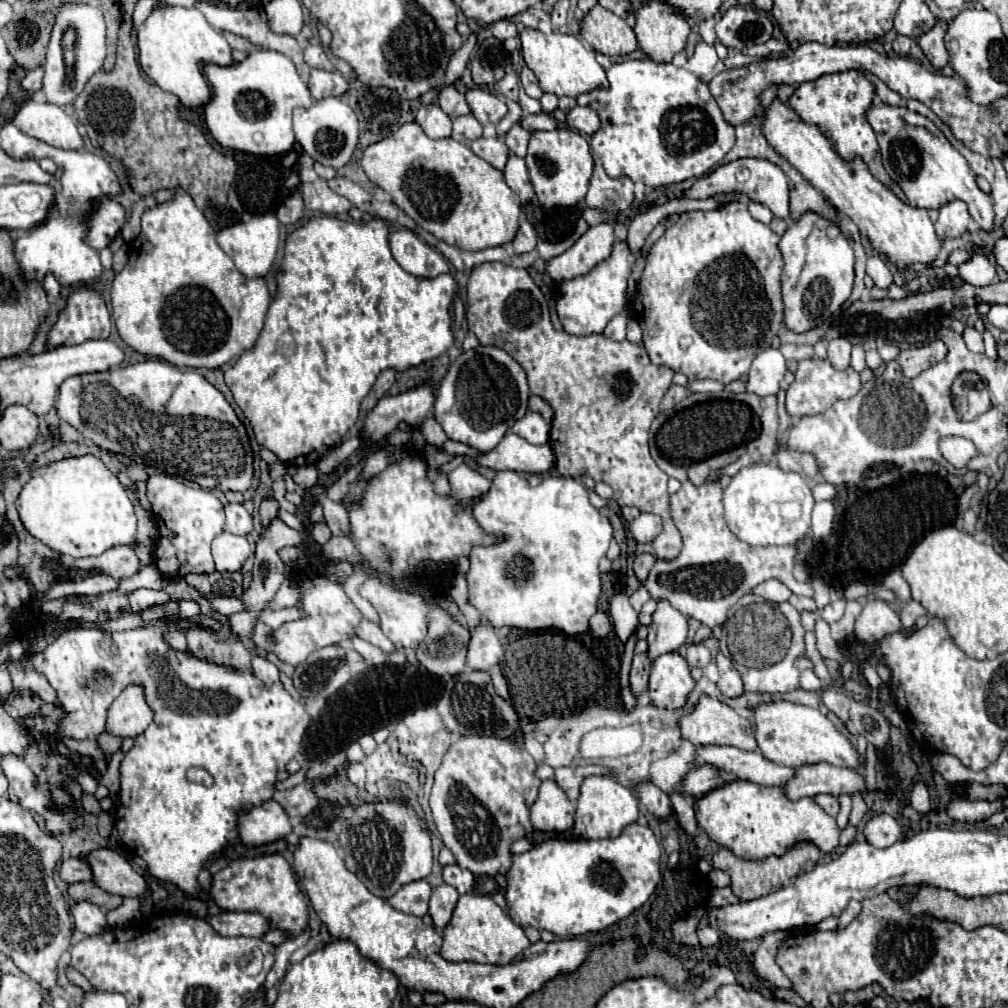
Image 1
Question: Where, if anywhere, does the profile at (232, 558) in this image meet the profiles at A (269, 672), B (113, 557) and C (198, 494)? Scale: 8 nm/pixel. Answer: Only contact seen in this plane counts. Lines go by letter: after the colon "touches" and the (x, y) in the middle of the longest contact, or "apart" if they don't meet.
A: apart
B: apart
C: touches (211, 551)

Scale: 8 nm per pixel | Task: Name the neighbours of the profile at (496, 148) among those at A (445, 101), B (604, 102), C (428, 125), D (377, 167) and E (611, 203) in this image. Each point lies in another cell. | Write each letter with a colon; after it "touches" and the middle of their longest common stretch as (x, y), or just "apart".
A: apart
B: apart
C: apart
D: touches (483, 159)
E: apart

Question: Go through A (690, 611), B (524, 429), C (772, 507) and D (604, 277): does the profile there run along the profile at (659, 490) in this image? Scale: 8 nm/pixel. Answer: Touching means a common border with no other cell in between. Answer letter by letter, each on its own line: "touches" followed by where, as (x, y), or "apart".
A: touches (677, 530)
B: touches (549, 433)
C: apart
D: touches (581, 335)

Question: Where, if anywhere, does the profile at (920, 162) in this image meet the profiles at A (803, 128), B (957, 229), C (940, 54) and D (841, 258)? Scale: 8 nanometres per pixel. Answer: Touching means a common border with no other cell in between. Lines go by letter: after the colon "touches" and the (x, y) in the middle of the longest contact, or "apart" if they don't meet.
A: touches (916, 205)
B: touches (963, 202)
C: apart
D: apart

